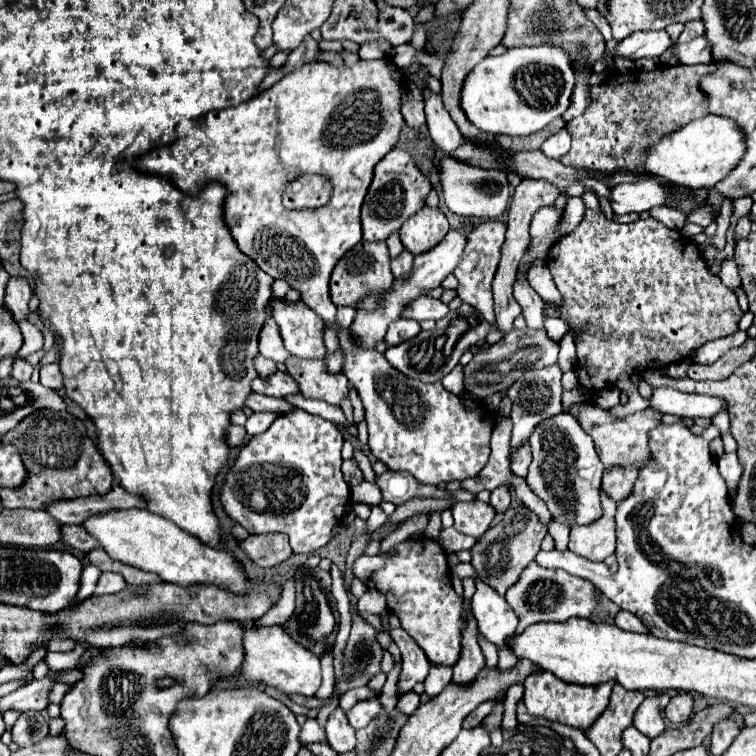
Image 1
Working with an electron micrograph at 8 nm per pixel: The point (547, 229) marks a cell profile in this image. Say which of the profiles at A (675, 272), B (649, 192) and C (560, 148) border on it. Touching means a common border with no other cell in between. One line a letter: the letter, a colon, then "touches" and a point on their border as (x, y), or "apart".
A: touches (551, 247)
B: apart
C: apart

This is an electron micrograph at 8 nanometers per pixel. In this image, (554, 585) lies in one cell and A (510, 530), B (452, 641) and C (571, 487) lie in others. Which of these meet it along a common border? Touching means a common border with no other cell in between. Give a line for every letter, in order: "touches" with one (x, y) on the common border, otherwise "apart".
A: touches (518, 577)
B: apart
C: apart

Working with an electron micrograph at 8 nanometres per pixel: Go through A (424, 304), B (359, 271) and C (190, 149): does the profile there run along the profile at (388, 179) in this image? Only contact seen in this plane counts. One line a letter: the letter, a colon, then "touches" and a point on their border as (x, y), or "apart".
A: apart
B: touches (374, 240)
C: touches (367, 191)

